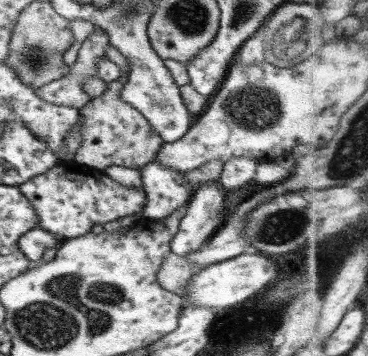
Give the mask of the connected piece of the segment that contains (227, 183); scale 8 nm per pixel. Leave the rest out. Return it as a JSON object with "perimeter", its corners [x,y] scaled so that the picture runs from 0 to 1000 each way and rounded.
{"perimeter":[[[633,438],[603,463],[603,486],[590,506],[620,545],[644,539],[688,511],[698,463],[701,458],[674,438]]]}

